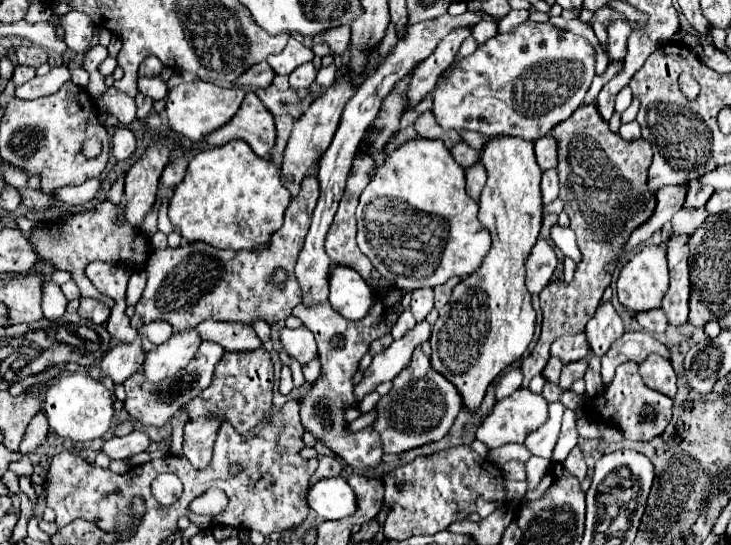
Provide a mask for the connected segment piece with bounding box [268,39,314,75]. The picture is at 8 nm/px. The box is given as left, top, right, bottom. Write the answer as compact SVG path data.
M290 39L286 43L286 47L282 49L282 53L268 57L268 63L270 63L270 67L274 69L276 75L290 75L302 63L312 61L312 57L314 57L312 49L298 43L296 39Z

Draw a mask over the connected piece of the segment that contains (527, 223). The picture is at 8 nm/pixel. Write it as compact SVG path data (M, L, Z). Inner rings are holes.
M498 137L484 147L482 163L488 171L488 181L486 187L482 189L478 205L480 205L480 221L490 232L491 248L488 255L484 257L482 265L454 287L450 295L450 303L440 309L440 317L432 327L432 335L430 335L432 367L440 371L450 383L458 385L464 405L468 405L470 411L474 411L480 405L492 379L510 363L520 359L532 341L536 313L532 309L530 293L524 285L524 277L526 277L524 263L542 227L542 193L540 193L542 171L534 157L534 143L518 137Z

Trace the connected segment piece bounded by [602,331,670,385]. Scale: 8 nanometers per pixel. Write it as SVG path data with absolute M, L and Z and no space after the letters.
M626 331L620 339L614 341L610 351L602 357L602 379L608 385L610 379L614 377L614 369L620 363L626 361L644 361L648 353L658 353L662 357L670 357L670 351L656 339L652 339L650 333L640 333L640 331Z

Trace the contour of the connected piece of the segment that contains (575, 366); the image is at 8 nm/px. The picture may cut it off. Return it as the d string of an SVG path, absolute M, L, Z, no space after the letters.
M590 353L586 359L580 359L580 361L566 363L566 365L564 365L562 375L560 375L560 387L562 387L562 389L568 389L576 379L584 377L584 371L586 371L586 365L588 365L590 357L592 357L592 353Z

